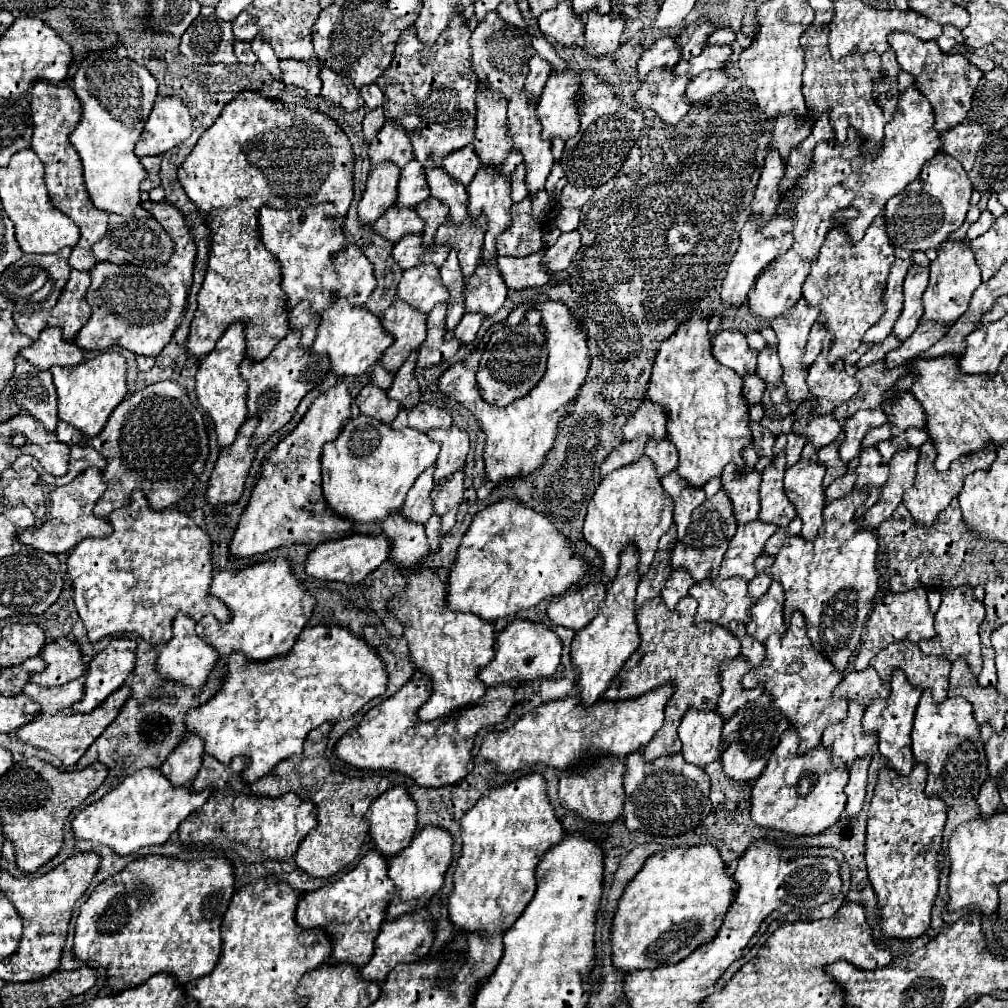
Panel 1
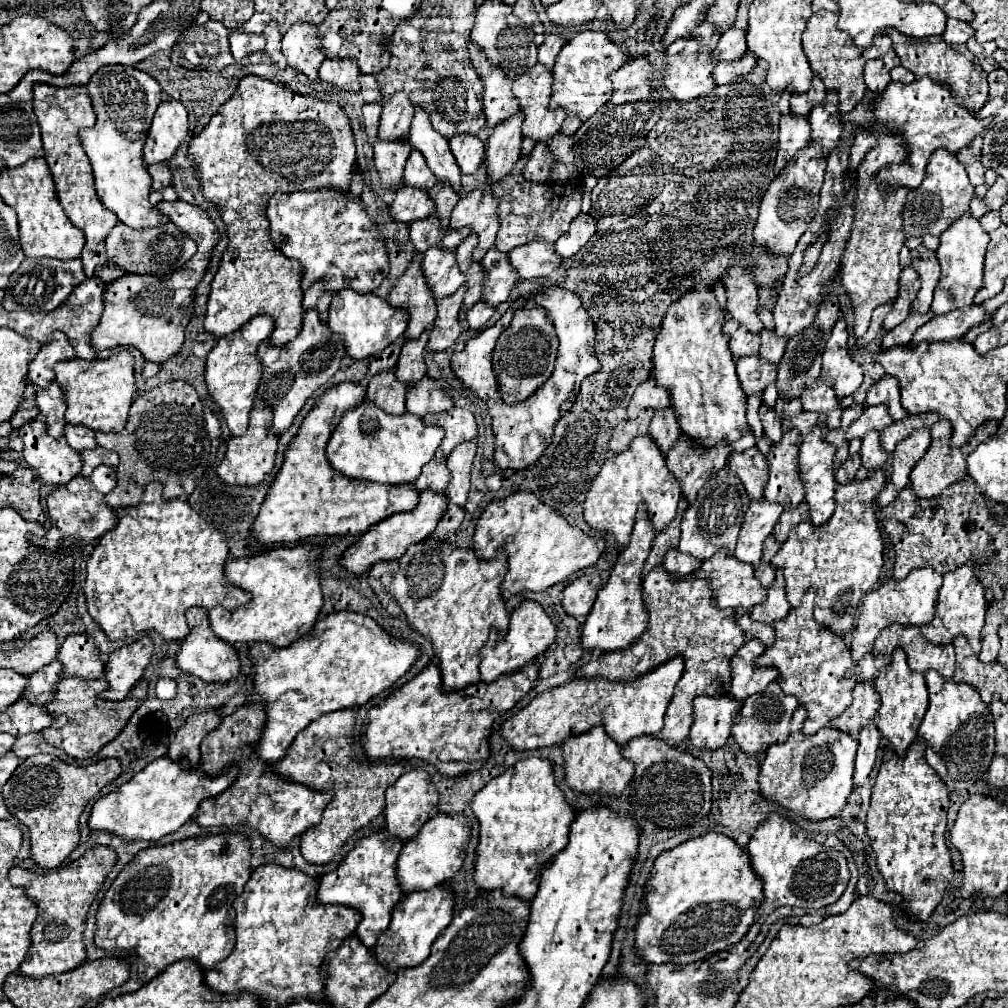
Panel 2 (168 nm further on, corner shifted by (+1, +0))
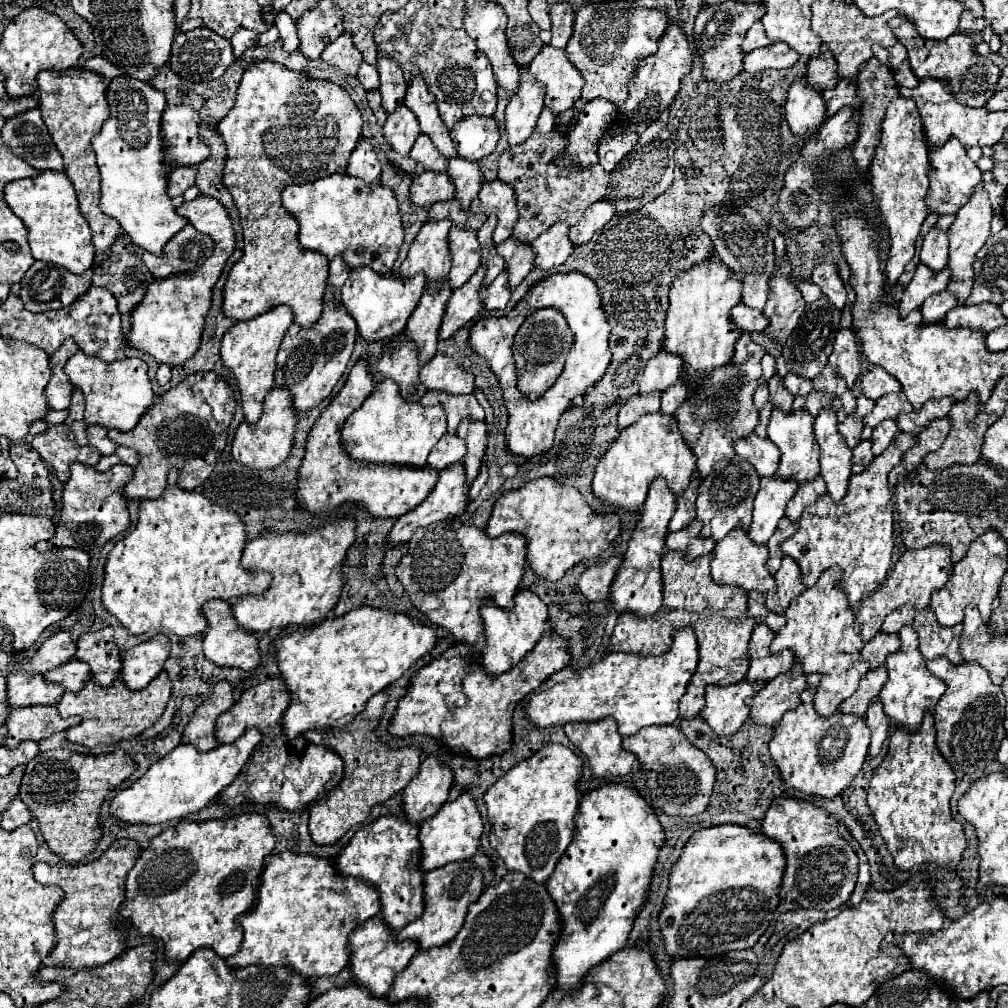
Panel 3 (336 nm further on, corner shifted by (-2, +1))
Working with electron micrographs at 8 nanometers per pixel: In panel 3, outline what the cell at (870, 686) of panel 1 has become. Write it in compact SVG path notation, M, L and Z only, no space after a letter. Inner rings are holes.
M879 632L875 634L869 642L865 642L863 646L863 658L869 660L869 668L875 670L877 666L885 664L885 658L893 652L897 652L901 646L901 640L897 634L887 634L887 632Z

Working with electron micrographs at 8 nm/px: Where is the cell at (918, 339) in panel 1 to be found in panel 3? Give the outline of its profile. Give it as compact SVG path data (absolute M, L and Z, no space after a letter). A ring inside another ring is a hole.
M983 302L977 306L957 306L947 312L945 326L947 328L973 328L991 332L1003 326L1007 320L1001 314L1001 308L991 302Z

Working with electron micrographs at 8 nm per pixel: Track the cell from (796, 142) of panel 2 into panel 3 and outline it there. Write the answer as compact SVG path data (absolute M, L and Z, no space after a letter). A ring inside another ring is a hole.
M805 74L797 76L789 88L785 110L791 130L797 134L797 138L805 138L811 130L821 126L825 118L823 92L809 86Z

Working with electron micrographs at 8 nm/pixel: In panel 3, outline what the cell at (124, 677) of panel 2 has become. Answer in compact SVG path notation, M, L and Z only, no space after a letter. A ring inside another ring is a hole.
M159 634L123 654L121 678L131 690L143 690L163 670L165 660L171 652L171 640Z

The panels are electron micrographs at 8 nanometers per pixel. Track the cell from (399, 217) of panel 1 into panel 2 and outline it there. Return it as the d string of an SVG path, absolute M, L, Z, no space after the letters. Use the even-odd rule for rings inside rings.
M400 187L390 205L390 217L400 223L412 223L426 219L434 213L434 203L426 199L426 191L414 191L414 187Z

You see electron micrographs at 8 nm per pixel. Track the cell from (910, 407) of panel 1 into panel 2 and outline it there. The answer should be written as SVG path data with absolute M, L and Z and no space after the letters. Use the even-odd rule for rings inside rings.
M886 375L882 377L878 383L874 383L870 389L868 389L868 395L866 395L866 401L868 405L888 405L888 413L894 421L898 419L904 419L908 417L908 411L900 405L900 387L898 387L898 379L894 379L892 375Z

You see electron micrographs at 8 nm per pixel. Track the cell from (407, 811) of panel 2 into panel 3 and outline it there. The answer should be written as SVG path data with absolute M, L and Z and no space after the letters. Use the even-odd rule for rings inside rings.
M427 756L421 762L419 774L403 792L403 810L411 822L423 822L437 814L447 802L453 786L453 770L439 756Z

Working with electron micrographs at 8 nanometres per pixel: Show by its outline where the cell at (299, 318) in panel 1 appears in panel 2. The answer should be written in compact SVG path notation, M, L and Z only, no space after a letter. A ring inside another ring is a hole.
M322 281L314 283L310 289L304 291L304 301L302 301L304 309L320 309L320 317L322 321L326 321L326 307L328 307L328 295L324 291Z

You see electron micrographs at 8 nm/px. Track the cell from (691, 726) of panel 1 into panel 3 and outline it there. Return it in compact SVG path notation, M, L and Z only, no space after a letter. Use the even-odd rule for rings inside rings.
M741 680L729 686L707 686L705 708L701 716L713 728L715 734L733 736L739 726L749 718L753 696L765 682Z

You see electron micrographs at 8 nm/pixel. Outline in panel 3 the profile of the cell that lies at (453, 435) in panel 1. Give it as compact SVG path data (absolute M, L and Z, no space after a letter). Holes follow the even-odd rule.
M427 392L421 400L425 406L435 406L441 404L447 412L449 420L449 432L455 432L459 422L467 416L471 420L485 420L483 406L475 400L475 394L465 394L465 396L451 396L445 392Z

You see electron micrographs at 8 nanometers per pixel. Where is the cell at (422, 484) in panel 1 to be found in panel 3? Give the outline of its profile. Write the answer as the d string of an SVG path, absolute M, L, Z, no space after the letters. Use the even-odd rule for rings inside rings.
M443 434L443 438L433 446L431 454L429 454L429 464L435 468L435 470L443 470L445 466L453 464L453 462L459 462L467 452L467 446L465 442L457 436L457 434Z

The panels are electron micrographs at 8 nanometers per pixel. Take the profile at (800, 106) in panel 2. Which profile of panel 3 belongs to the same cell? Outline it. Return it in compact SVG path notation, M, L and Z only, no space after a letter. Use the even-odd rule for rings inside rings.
M821 44L821 52L809 60L807 80L817 90L827 90L827 88L837 86L837 82L839 82L837 62L825 44Z

